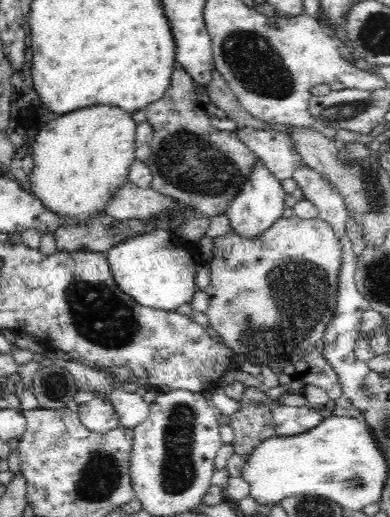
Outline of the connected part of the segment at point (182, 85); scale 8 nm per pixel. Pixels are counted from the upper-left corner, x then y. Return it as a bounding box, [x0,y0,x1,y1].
[143,64,258,219]

